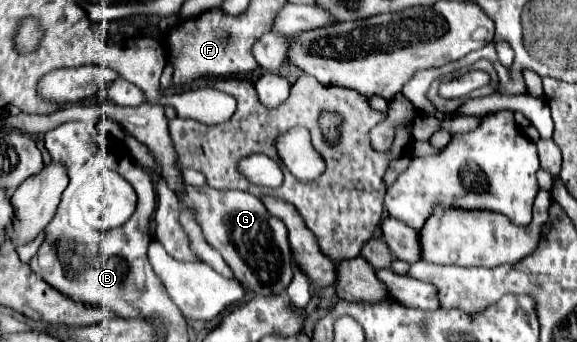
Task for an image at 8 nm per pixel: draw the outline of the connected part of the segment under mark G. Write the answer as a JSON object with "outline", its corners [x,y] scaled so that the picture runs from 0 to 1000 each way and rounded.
{"outline":[[[360,544],[360,567],[350,567],[347,550],[322,550],[322,567],[312,585],[319,602],[343,620],[343,649],[357,708],[385,743],[392,772],[402,784],[406,813],[419,836],[447,865],[482,865],[499,842],[503,813],[510,807],[499,673],[489,643],[475,637],[461,614],[451,579],[416,556],[378,561]]]}

